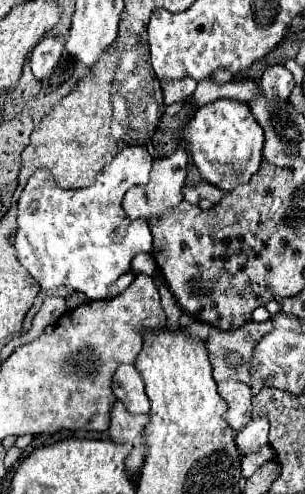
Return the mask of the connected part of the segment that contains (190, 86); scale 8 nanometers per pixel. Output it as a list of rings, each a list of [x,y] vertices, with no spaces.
[[[183,78],[183,80],[173,80],[167,84],[161,84],[165,106],[189,98],[195,92],[195,86],[197,86],[197,82],[193,78]]]

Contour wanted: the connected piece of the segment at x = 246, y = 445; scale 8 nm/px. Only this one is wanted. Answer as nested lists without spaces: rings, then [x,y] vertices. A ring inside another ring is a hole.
[[[263,416],[253,418],[247,426],[243,426],[243,430],[237,432],[237,448],[239,448],[239,454],[255,452],[257,448],[265,446],[267,444],[267,432],[269,432],[267,418],[263,418]]]

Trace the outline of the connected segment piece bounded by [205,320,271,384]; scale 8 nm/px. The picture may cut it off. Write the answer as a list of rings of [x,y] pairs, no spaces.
[[[247,322],[237,330],[217,330],[211,328],[205,342],[209,362],[213,366],[215,382],[239,380],[249,384],[249,360],[255,344],[271,330],[271,322]]]

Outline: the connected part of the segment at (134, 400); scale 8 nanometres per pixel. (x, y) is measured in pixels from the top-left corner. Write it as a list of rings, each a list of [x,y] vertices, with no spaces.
[[[121,364],[113,376],[113,394],[125,404],[131,414],[147,414],[149,398],[141,374],[133,364]]]

